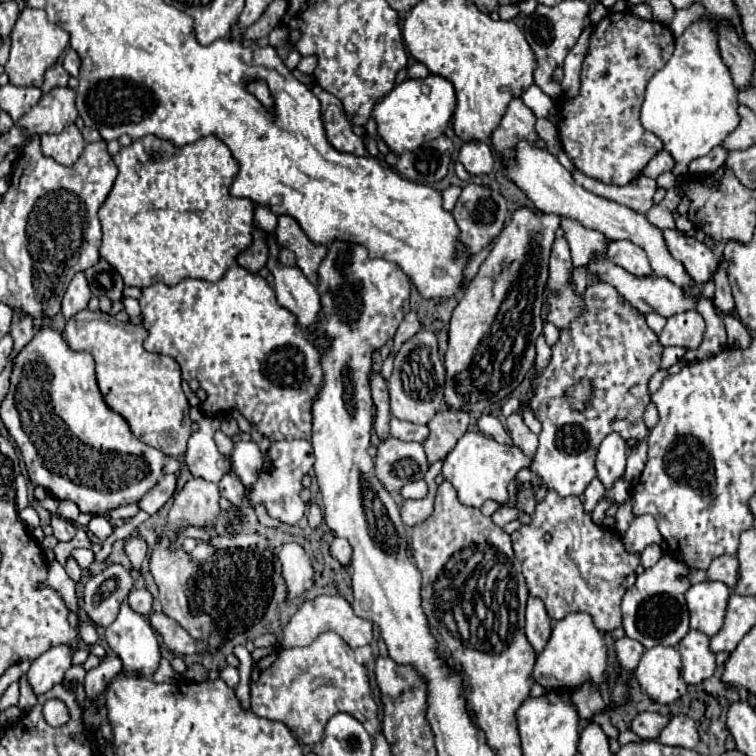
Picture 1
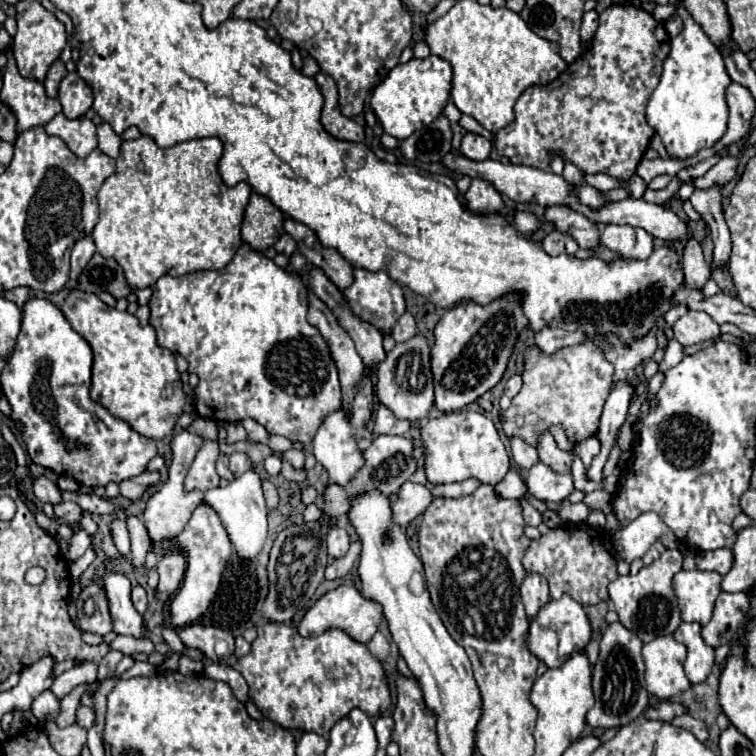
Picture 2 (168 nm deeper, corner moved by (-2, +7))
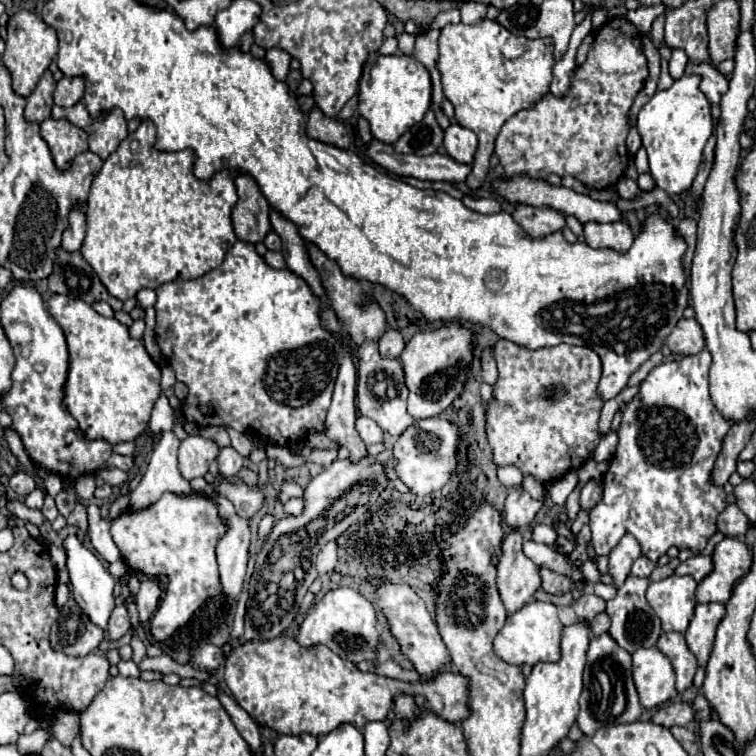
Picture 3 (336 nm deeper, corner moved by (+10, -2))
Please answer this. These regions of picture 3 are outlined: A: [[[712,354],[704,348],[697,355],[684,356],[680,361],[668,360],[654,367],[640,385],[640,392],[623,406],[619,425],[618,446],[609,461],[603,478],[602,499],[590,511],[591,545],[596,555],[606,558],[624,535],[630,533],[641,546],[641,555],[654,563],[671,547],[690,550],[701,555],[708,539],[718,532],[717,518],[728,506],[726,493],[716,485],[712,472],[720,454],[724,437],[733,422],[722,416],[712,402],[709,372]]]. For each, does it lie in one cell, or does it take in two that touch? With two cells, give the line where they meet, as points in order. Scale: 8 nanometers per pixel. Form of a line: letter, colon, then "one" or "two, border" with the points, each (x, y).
A: one

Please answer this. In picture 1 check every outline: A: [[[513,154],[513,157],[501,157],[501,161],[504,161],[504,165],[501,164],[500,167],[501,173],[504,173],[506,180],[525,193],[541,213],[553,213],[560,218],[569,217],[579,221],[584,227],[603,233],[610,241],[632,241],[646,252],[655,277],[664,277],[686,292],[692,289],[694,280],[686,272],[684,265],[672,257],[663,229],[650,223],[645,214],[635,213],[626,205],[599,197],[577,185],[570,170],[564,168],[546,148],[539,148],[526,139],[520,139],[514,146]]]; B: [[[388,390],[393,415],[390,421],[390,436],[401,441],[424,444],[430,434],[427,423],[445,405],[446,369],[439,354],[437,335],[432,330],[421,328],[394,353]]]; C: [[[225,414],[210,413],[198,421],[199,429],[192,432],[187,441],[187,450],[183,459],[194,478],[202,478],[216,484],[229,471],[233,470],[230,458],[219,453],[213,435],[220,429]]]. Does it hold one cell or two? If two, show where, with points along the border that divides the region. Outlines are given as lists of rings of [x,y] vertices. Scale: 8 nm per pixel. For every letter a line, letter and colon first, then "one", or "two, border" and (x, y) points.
A: one
B: two, border (393, 418), (397, 417), (409, 422), (426, 424)
C: one

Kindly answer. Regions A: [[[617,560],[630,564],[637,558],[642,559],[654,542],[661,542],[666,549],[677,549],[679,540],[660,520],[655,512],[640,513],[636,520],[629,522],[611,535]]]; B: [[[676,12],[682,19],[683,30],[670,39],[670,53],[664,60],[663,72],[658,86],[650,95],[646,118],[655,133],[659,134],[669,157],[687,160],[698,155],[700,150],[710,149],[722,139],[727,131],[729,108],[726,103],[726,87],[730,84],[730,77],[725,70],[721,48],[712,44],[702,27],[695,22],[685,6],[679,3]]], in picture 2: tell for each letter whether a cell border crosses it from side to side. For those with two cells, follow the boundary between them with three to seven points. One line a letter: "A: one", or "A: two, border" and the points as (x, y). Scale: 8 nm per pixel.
A: one
B: one

